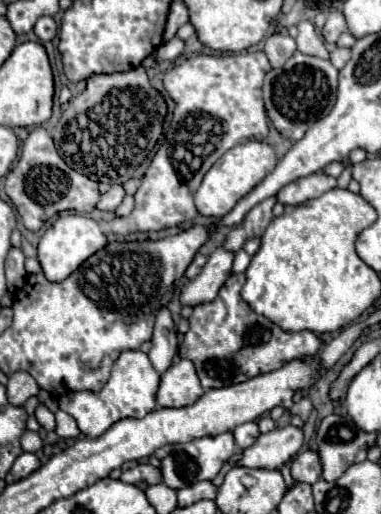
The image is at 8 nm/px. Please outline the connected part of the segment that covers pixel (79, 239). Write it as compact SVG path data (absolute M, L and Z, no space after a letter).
M61 215L41 237L39 245L37 245L37 259L43 267L43 273L49 281L63 281L67 279L89 255L93 255L93 251L99 251L101 247L105 247L107 237L101 231L99 223L93 221L91 217L83 217L83 215Z

